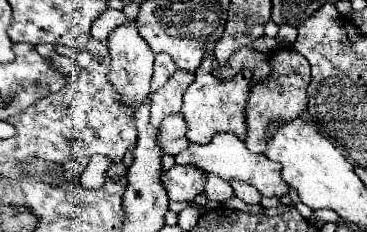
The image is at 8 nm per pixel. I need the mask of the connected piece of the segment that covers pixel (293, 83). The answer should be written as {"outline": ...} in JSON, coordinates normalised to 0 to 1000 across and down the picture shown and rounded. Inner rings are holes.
{"outline":[[[763,207],[736,241],[741,328],[692,362],[670,431],[670,638],[681,655],[714,664],[725,647],[725,560],[741,517],[790,517],[823,491],[839,448],[834,379],[845,353],[845,276],[801,207]]]}

